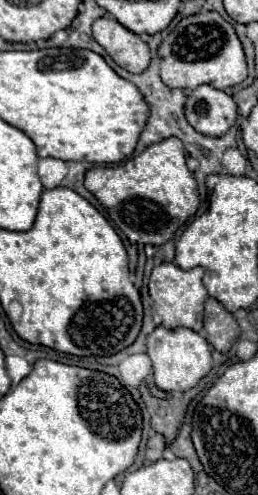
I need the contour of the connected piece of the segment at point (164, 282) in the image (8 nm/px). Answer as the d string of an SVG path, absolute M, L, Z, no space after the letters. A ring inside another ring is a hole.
M161 263L153 269L149 279L149 295L153 299L153 309L161 315L163 327L189 327L193 331L203 329L203 305L207 299L207 289L203 285L203 267L193 267L189 271L177 267L175 263Z

